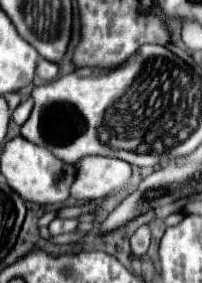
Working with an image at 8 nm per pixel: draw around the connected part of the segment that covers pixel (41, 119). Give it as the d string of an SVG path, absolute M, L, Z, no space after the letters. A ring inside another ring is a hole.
M145 45L135 53L135 57L131 55L123 65L115 69L83 67L83 69L75 69L69 75L59 77L57 81L35 87L31 93L35 107L27 123L21 127L21 135L35 145L51 149L63 161L77 163L87 155L119 157L119 151L107 147L99 139L99 127L103 123L103 115L127 93L135 77L141 73L145 61L155 53L167 53L167 51L165 47L159 45Z

